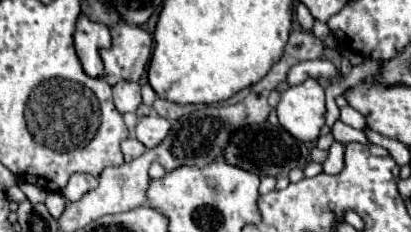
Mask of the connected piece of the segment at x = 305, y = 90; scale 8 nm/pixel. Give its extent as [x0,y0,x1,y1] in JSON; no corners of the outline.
[275,79,325,143]

